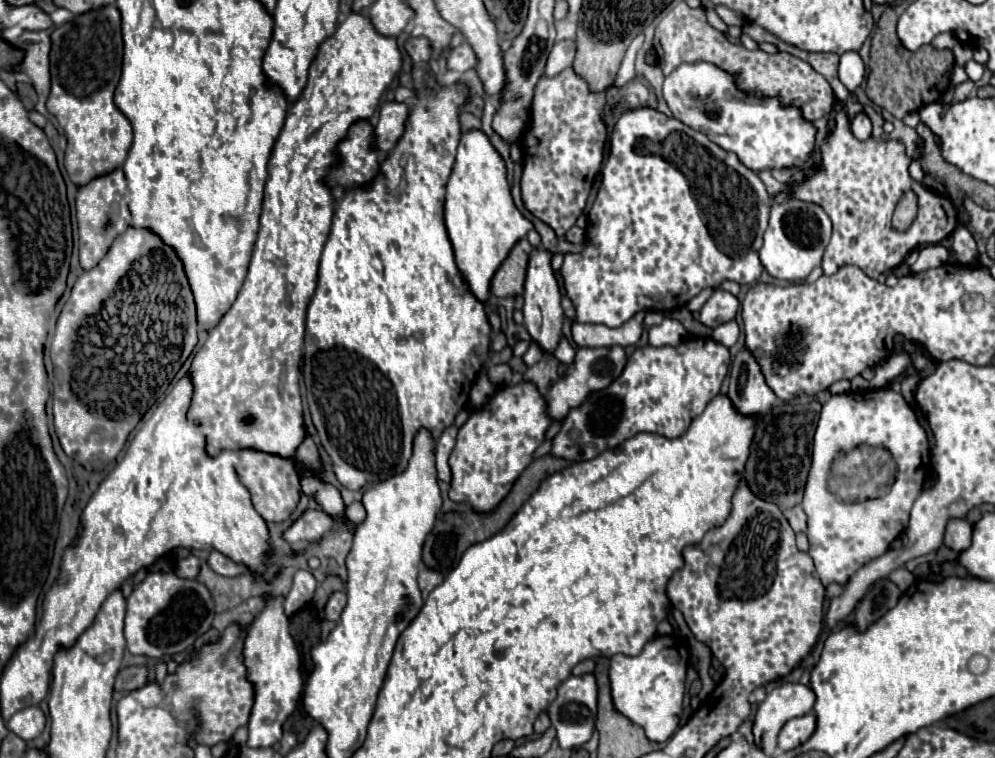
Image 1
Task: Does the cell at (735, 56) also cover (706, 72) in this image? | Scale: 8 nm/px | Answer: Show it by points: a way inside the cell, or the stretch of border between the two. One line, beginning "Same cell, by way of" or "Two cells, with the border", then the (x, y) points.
Two cells, with the border (665, 76), (670, 75), (682, 63), (705, 61), (716, 65), (716, 67), (732, 75), (734, 83), (740, 88), (740, 91), (760, 99), (772, 97)

